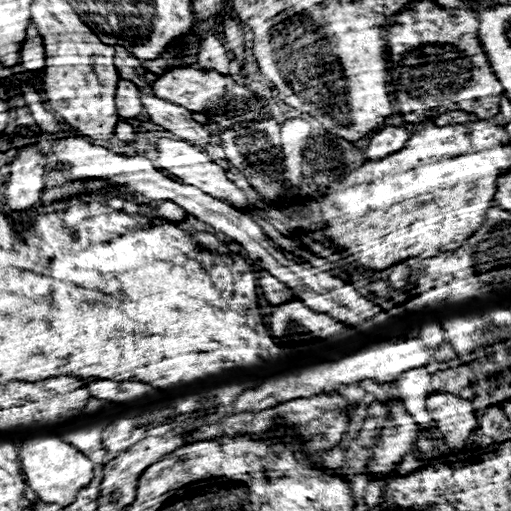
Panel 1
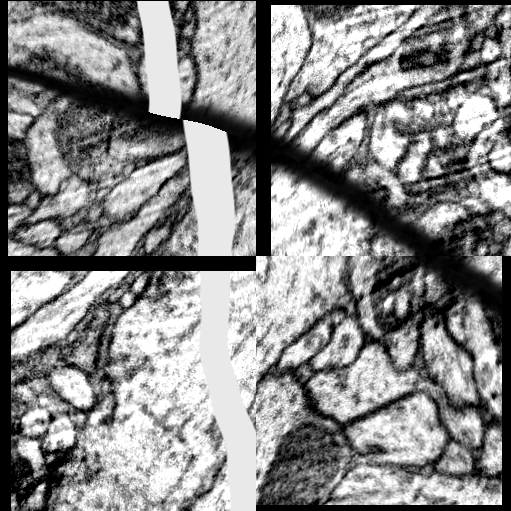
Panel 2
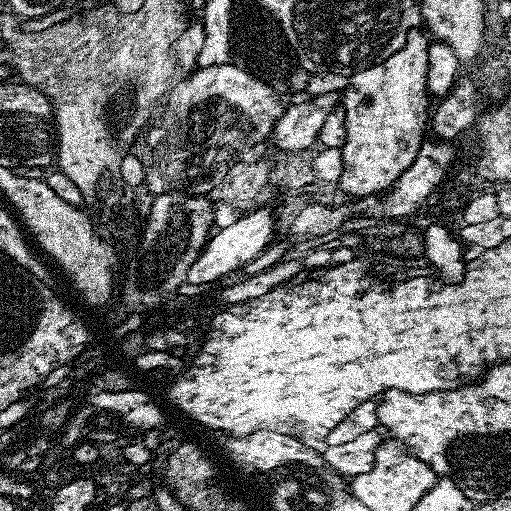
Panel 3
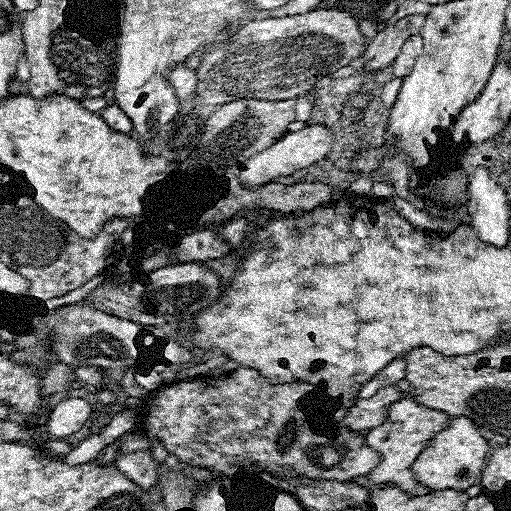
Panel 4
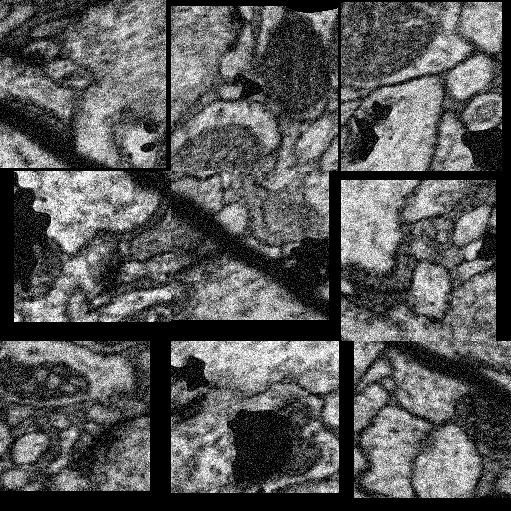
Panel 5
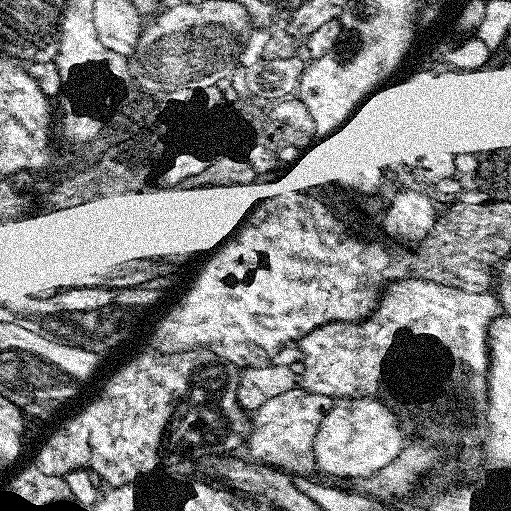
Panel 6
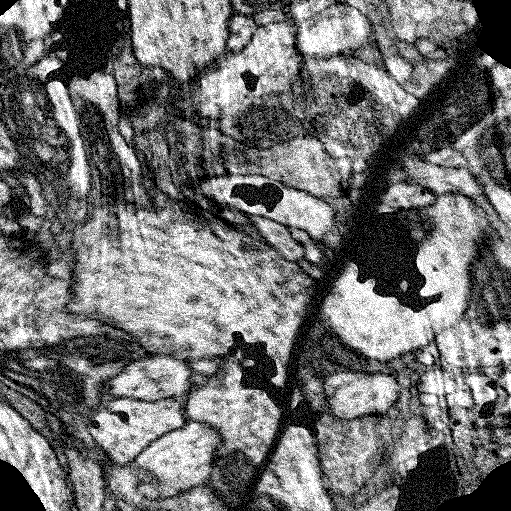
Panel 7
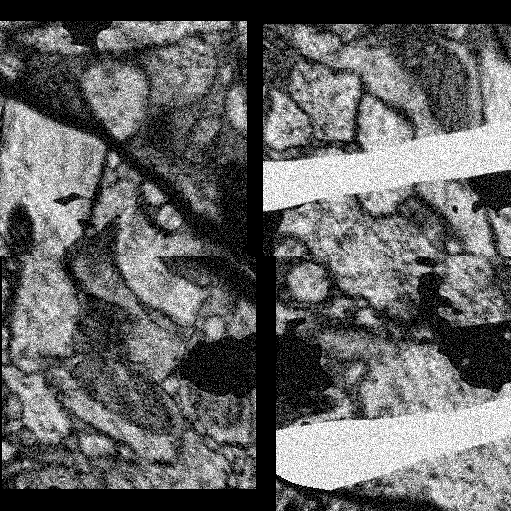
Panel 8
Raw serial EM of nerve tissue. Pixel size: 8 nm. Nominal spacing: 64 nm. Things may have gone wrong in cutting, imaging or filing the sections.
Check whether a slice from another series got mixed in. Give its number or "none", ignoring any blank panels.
none

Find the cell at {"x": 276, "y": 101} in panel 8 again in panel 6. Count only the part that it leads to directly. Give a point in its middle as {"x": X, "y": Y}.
{"x": 261, "y": 385}

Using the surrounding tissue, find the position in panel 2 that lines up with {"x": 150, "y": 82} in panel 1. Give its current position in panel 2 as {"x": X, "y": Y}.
{"x": 35, "y": 204}

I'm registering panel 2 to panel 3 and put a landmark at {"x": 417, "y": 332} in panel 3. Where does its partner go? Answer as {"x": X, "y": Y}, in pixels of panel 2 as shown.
{"x": 180, "y": 408}

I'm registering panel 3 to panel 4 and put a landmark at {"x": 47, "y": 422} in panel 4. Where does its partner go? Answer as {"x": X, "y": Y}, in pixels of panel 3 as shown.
{"x": 54, "y": 510}

